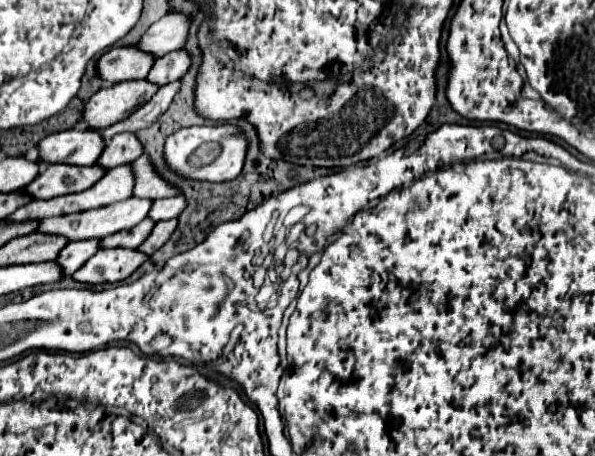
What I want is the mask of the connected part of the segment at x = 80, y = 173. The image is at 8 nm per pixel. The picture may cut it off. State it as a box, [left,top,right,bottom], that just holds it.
[25,164,105,200]

